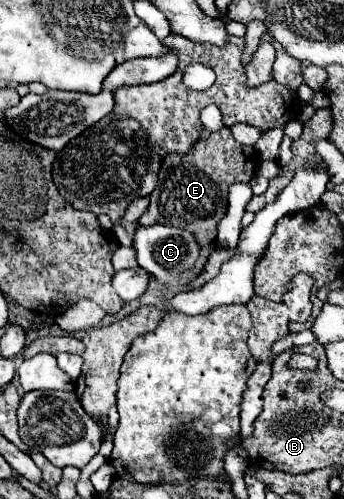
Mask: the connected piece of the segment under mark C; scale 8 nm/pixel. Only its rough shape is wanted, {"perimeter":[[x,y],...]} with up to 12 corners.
{"perimeter":[[167,225],[137,227],[137,263],[161,283],[193,269],[193,233]]}

